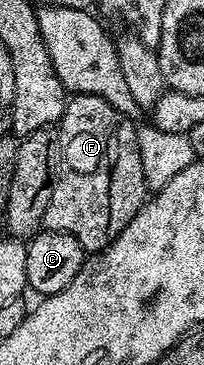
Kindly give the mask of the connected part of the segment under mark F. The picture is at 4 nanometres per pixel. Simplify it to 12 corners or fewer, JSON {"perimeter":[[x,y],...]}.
{"perimeter":[[67,99],[42,228],[102,252],[148,199],[138,131]]}

